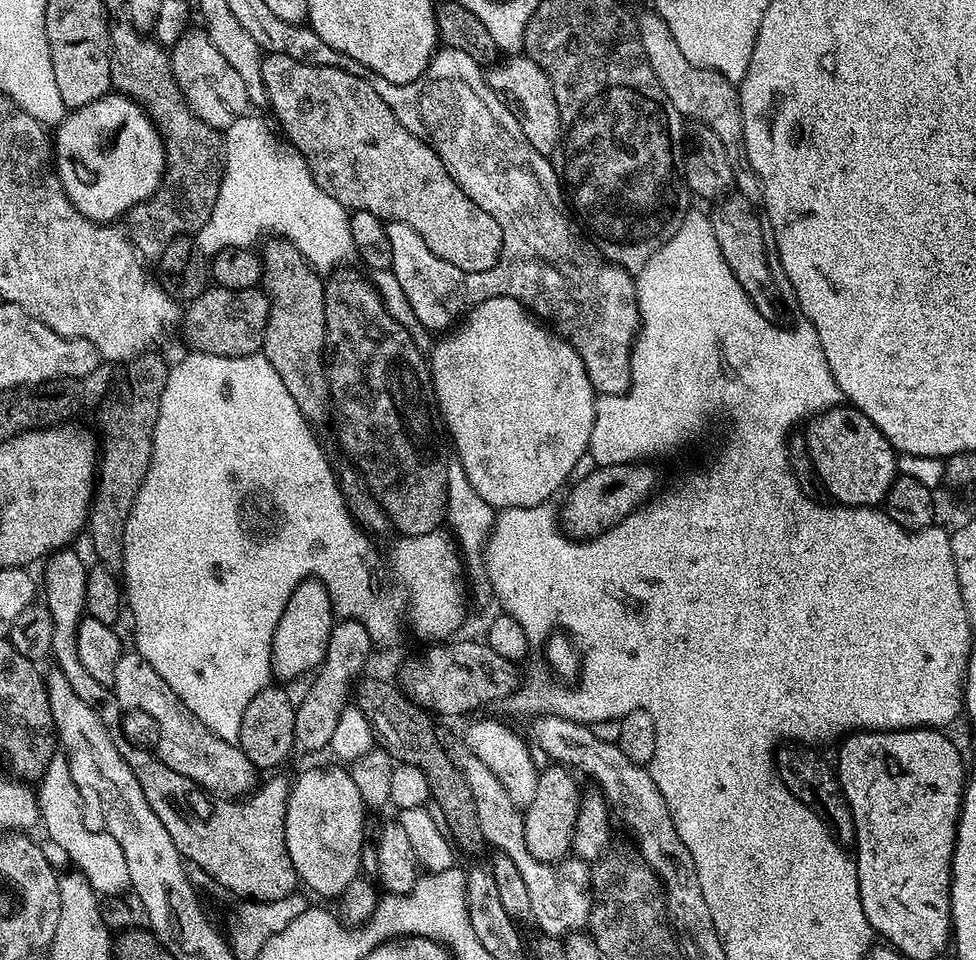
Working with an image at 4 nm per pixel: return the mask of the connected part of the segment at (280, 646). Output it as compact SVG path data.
M313 579L301 582L294 594L290 594L290 602L286 602L286 610L274 630L273 673L279 679L281 676L284 680L292 680L295 676L307 677L313 670L319 669L328 652L333 623L334 605L323 582Z

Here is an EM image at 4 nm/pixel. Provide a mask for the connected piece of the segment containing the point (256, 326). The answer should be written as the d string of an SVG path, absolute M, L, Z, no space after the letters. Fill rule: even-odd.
M212 286L187 305L182 329L197 352L209 352L211 356L254 356L263 349L271 309L267 295L259 287L230 290Z

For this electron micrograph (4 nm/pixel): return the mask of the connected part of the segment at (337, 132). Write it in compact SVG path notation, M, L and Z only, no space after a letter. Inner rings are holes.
M270 52L264 56L262 62L262 82L268 91L268 104L272 112L276 115L276 120L280 123L282 131L288 135L287 143L299 155L303 156L305 164L308 165L308 171L316 180L316 185L326 194L330 194L330 198L342 205L342 207L352 212L369 211L384 222L399 222L408 224L417 234L426 242L426 246L430 246L430 250L434 254L438 254L438 258L442 258L446 262L450 262L454 266L458 266L458 270L466 270L467 272L485 272L490 270L500 260L500 251L504 245L504 232L498 226L498 222L486 210L482 210L482 206L478 206L474 201L464 193L458 186L458 182L454 182L454 178L450 178L450 174L446 170L446 166L442 162L442 158L438 158L438 154L430 145L422 138L418 138L414 134L410 134L410 130L406 130L406 126L402 126L402 122L394 114L394 110L390 106L386 106L386 102L382 102L382 98L378 94L378 90L374 90L374 86L370 86L368 80L364 80L360 76L350 74L341 68L328 68L325 64L303 64L300 60L290 58L286 54L278 54Z

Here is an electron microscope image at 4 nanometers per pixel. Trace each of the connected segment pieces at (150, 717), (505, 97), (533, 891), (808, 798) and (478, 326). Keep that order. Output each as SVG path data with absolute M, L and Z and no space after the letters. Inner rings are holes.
M129 650L129 652L125 651L120 655L114 666L110 687L120 707L122 727L129 740L139 748L145 748L152 753L170 770L190 778L195 784L199 784L204 791L213 793L220 798L240 798L251 793L257 787L258 770L245 758L239 747L236 744L227 744L226 741L219 740L202 721L196 719L184 707L183 702L178 698L178 694L174 694L174 690L170 690L170 686L166 686L166 682L162 682L162 678L154 670L154 666L147 664L139 652Z
M512 54L493 63L487 69L486 75L489 86L505 105L512 109L526 142L530 142L530 146L534 146L534 150L538 150L543 156L549 157L555 153L562 140L562 129L554 90L550 86L548 75L526 54Z
M467 746L451 749L450 759L456 765L456 771L460 773L460 777L464 780L464 785L470 790L470 798L474 802L474 814L478 814L478 830L482 830L482 838L485 845L490 849L495 850L499 855L502 855L511 862L518 870L518 874L522 874L522 882L526 885L526 891L530 897L530 910L532 911L531 919L536 920L536 928L542 932L548 929L549 932L558 932L566 926L554 926L554 882L563 880L561 869L556 864L547 864L538 858L534 858L534 854L530 854L530 846L526 846L526 830L524 829L524 812L522 808L516 805L507 793L502 782L495 777L490 768L480 761L478 757L471 752Z
M788 742L777 747L774 753L776 773L786 786L786 790L790 790L790 794L797 796L831 830L832 835L840 841L841 845L851 845L856 838L852 811L844 798L844 792L840 788L840 781L836 778L833 765L829 761L827 764L815 752L816 750L815 747L805 746L800 742Z
M499 296L482 302L468 313L466 319L455 331L448 335L440 338L445 338L445 340L437 342L432 356L430 352L432 390L443 425L450 435L451 445L453 442L456 446L456 452L454 448L455 457L463 464L472 486L495 510L529 508L530 506L549 503L553 499L551 496L567 482L568 475L579 466L580 459L585 459L586 453L589 451L588 443L590 442L591 430L594 428L598 393L592 387L590 378L586 374L586 366L582 362L582 358L565 337L557 334L551 327L545 326L529 309L509 296Z

